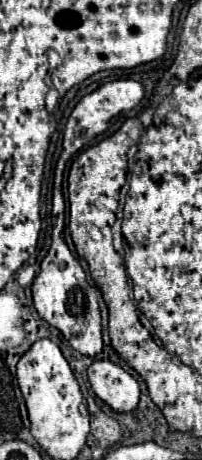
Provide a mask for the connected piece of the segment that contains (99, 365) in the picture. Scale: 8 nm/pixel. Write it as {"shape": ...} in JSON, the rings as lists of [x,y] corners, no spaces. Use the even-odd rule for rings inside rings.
{"shape":[[[95,361],[89,367],[89,383],[95,395],[117,413],[129,413],[139,403],[139,383],[111,361]]]}

